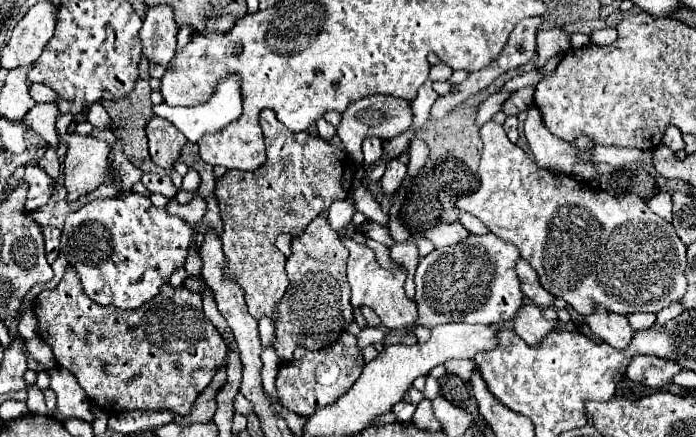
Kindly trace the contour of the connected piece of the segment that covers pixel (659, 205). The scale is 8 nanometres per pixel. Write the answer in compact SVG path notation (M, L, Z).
M667 192L655 194L653 198L649 198L647 206L649 206L657 216L661 216L663 220L671 220L671 194L667 194Z

